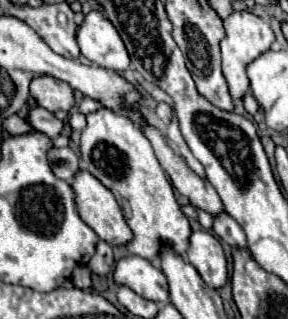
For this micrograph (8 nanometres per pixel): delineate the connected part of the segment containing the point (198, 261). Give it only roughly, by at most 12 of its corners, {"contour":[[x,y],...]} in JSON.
{"contour":[[192,232],[186,256],[210,288],[228,280],[218,238]]}

